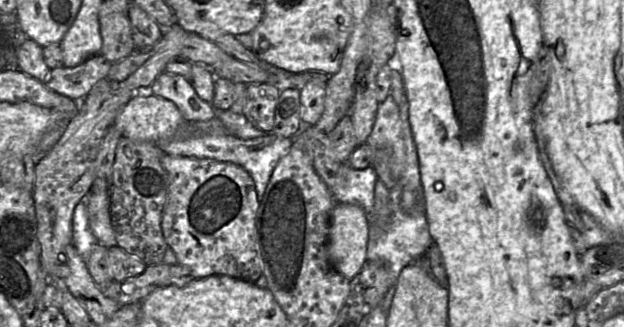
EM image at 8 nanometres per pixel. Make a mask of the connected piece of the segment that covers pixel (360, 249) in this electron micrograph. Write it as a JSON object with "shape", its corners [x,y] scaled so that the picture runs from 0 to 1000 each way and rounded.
{"shape":[[[537,621],[524,771],[530,810],[561,859],[588,807],[591,688],[591,661],[580,633]]]}

